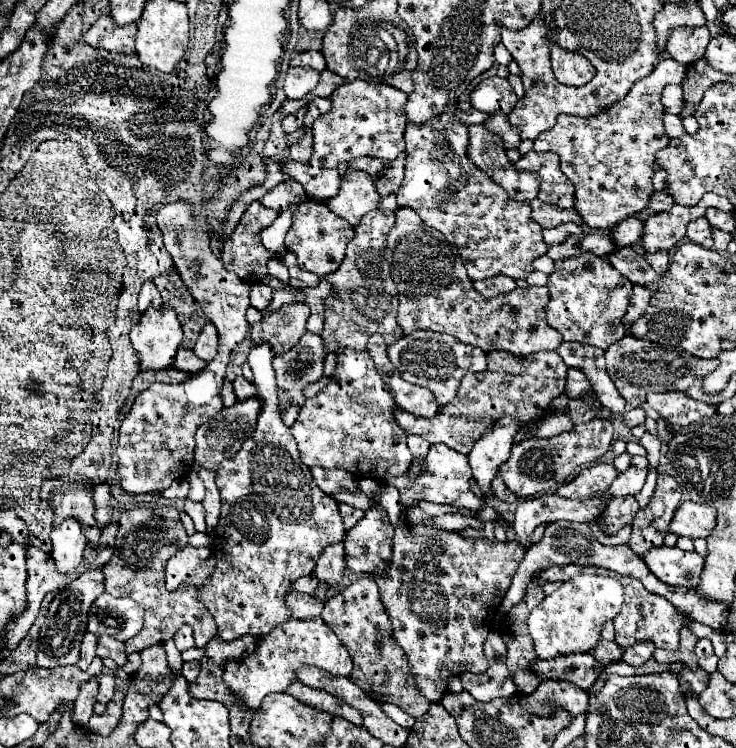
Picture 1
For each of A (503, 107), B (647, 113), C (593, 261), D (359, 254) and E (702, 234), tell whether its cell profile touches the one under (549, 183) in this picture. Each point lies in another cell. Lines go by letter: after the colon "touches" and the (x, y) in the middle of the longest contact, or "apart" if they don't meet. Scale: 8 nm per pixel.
A: apart
B: touches (561, 170)
C: apart
D: apart
E: apart

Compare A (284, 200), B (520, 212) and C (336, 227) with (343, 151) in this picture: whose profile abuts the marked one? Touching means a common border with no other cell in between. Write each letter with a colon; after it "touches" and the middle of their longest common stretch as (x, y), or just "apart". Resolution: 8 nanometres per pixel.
A: touches (302, 186)
B: touches (403, 137)
C: touches (316, 201)

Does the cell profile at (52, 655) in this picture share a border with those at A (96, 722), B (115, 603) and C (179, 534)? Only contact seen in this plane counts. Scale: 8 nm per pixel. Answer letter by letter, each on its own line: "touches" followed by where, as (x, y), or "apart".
A: apart
B: touches (89, 608)
C: touches (104, 579)

